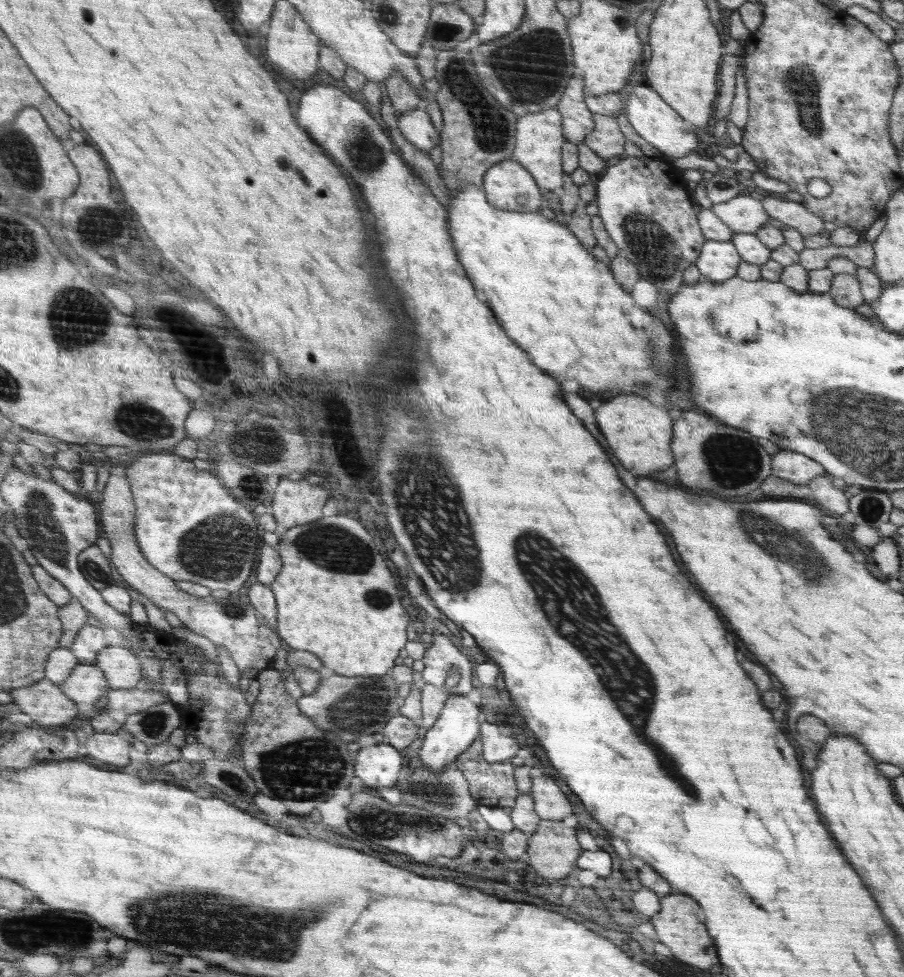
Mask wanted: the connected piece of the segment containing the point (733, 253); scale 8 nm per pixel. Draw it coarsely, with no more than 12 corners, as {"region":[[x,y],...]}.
{"region":[[706,240],[696,265],[704,278],[736,277],[743,261],[730,241]]}

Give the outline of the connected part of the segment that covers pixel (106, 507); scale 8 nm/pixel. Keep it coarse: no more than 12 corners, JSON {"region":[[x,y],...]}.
{"region":[[111,467],[103,535],[123,583],[230,652],[241,672],[284,647],[256,610],[194,596],[146,558],[126,469]]}

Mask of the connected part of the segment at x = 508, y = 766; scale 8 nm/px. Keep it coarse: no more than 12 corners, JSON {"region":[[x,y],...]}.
{"region":[[478,737],[453,764],[479,807],[514,806],[510,761],[486,762]]}

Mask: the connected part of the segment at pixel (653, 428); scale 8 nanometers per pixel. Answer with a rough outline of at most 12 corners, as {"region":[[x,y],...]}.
{"region":[[640,396],[598,408],[614,456],[634,474],[668,469],[668,408]]}

